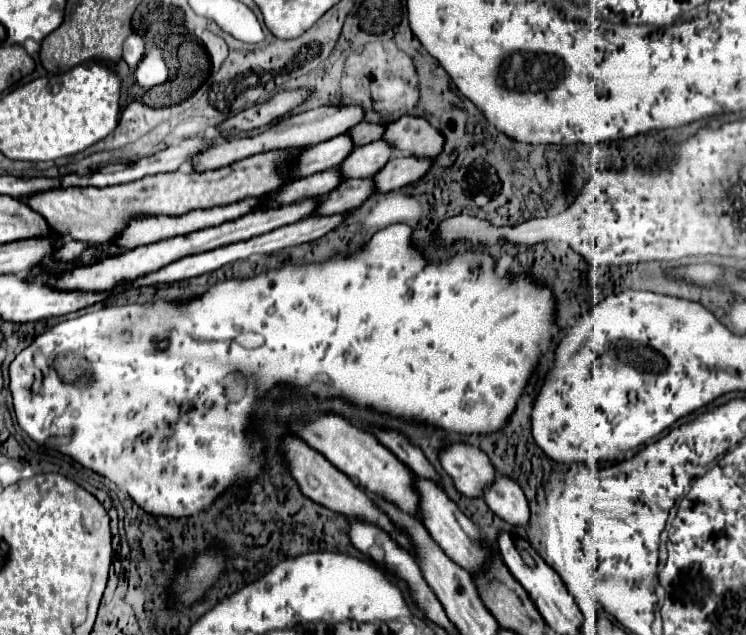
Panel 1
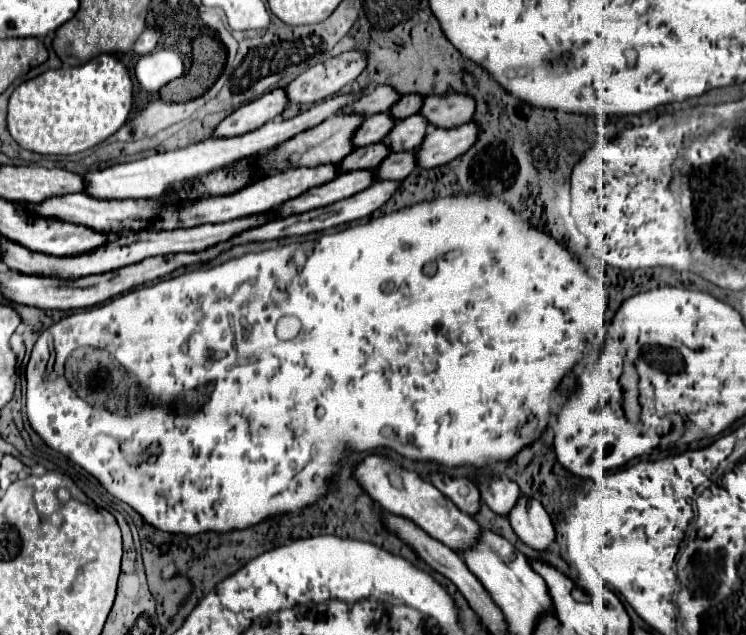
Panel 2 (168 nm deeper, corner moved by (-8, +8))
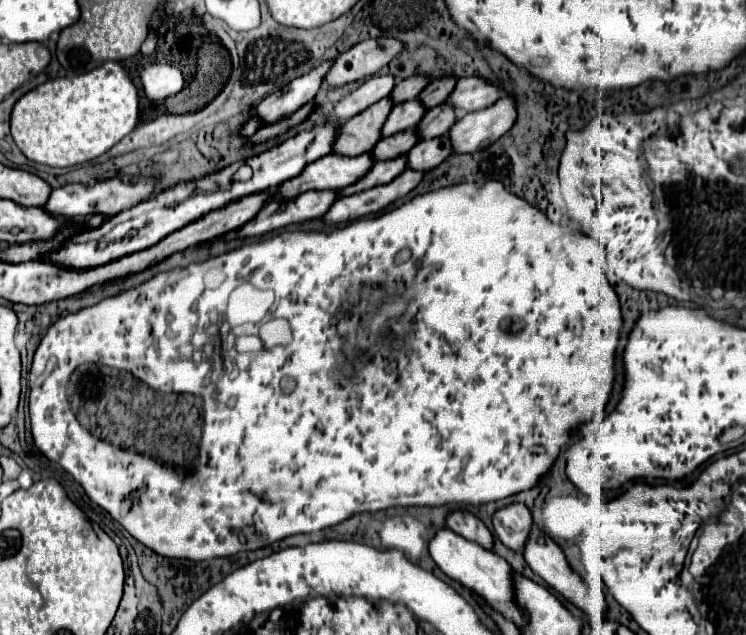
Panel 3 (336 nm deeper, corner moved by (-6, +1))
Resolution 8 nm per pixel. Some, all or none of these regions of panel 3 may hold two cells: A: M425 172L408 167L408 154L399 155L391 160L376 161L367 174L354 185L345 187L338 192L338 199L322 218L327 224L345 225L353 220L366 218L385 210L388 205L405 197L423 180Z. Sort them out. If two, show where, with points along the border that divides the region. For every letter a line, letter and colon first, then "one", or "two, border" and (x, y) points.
A: two, border (407, 167), (385, 184), (376, 184), (367, 189), (358, 190), (353, 194), (338, 198)

